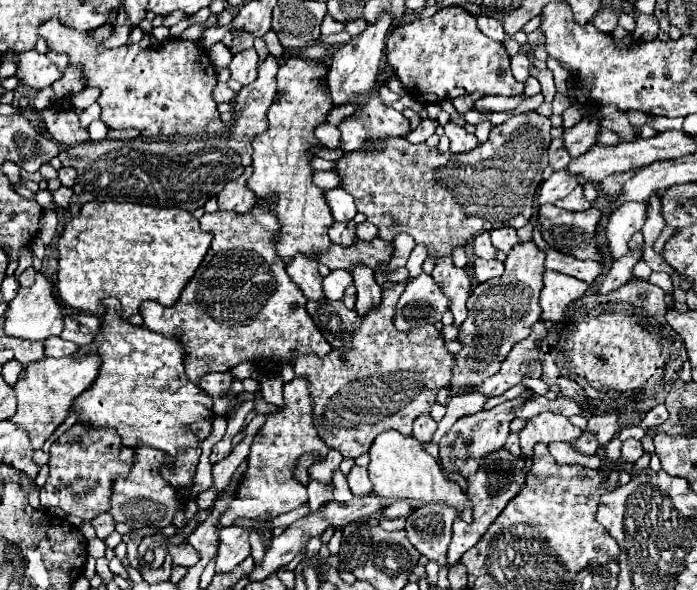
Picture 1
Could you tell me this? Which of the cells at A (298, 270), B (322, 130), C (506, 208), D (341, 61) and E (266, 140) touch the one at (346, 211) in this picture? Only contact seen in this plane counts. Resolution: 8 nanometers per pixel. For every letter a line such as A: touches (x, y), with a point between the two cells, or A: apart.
A: apart
B: apart
C: touches (351, 196)
D: apart
E: touches (327, 205)

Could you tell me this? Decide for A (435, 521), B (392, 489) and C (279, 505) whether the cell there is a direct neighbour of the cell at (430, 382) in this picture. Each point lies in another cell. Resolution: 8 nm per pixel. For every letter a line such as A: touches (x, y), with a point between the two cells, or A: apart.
A: apart
B: touches (387, 430)
C: touches (312, 410)

